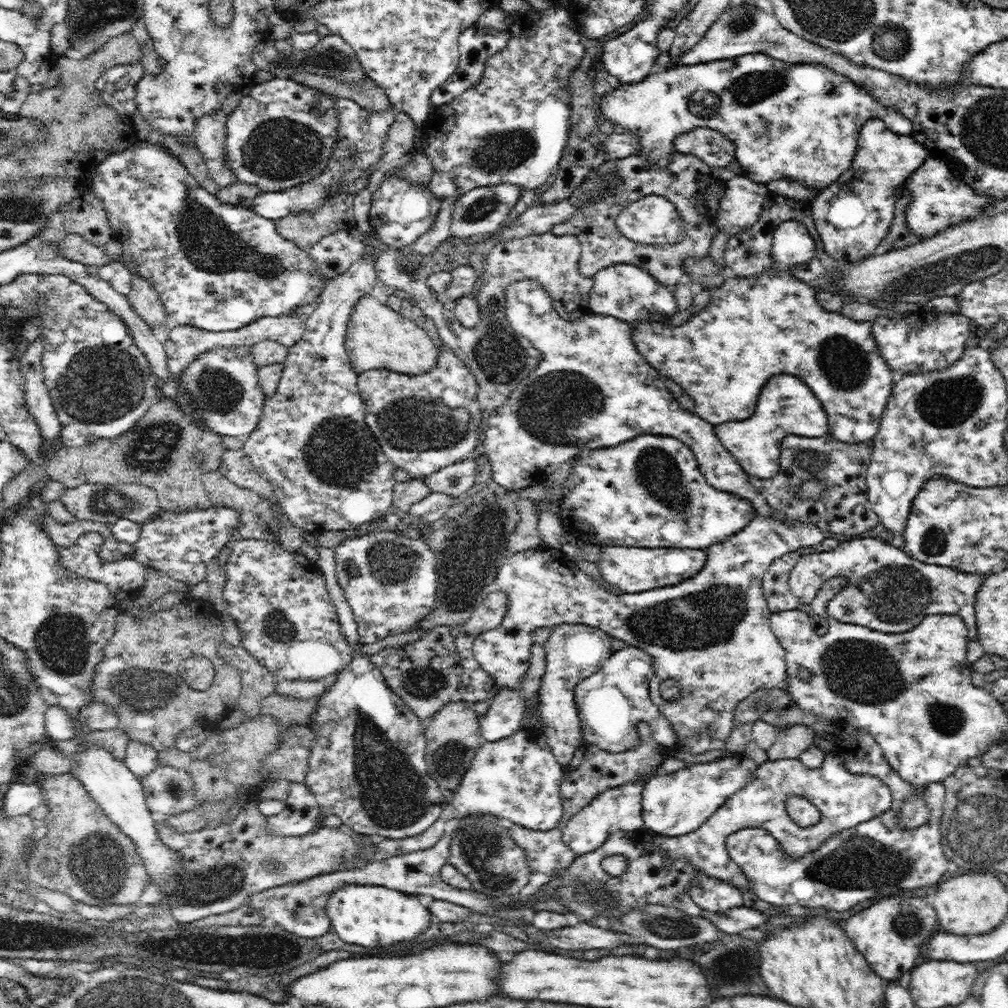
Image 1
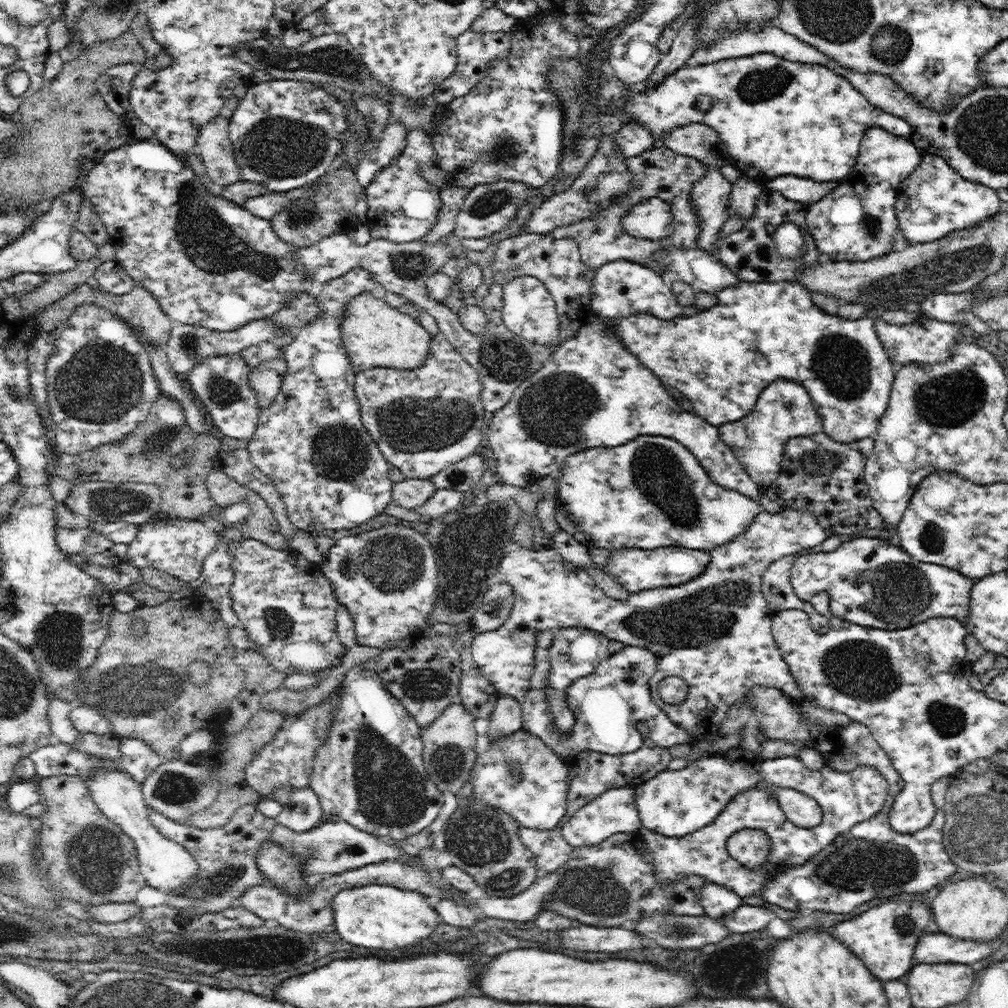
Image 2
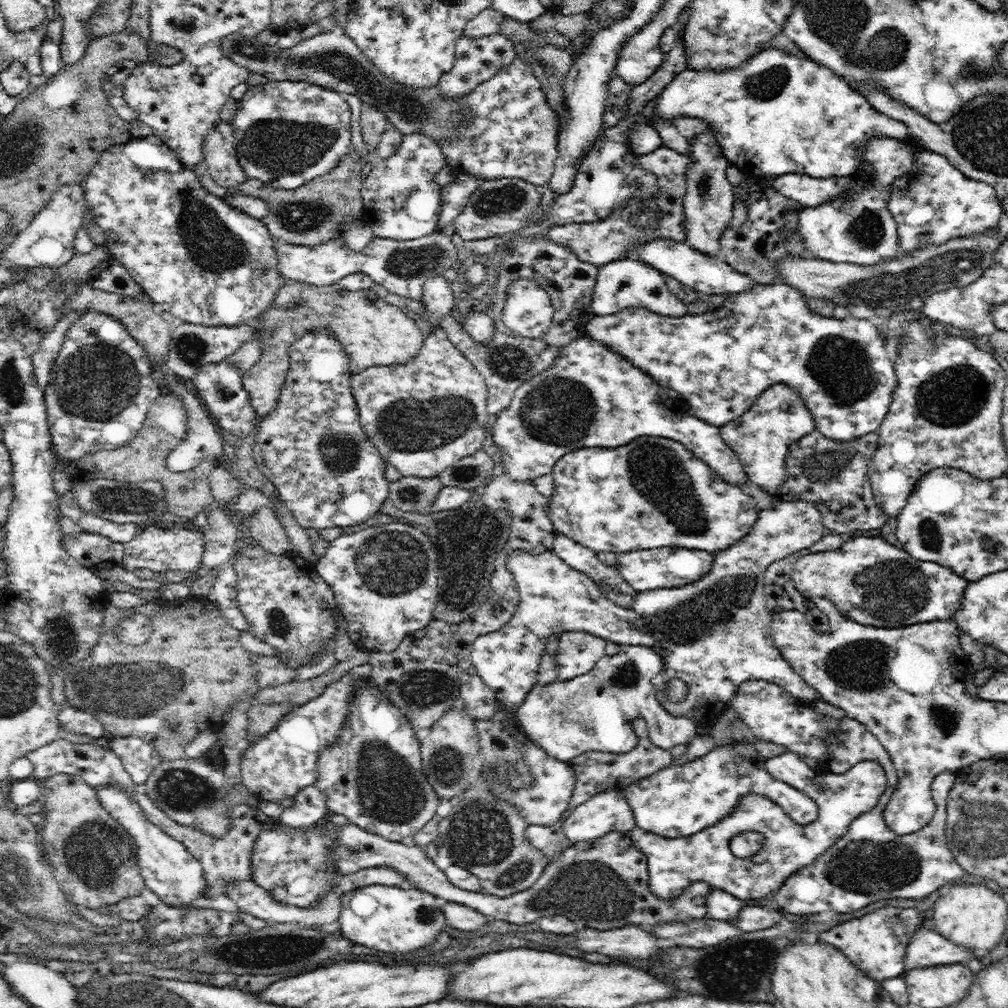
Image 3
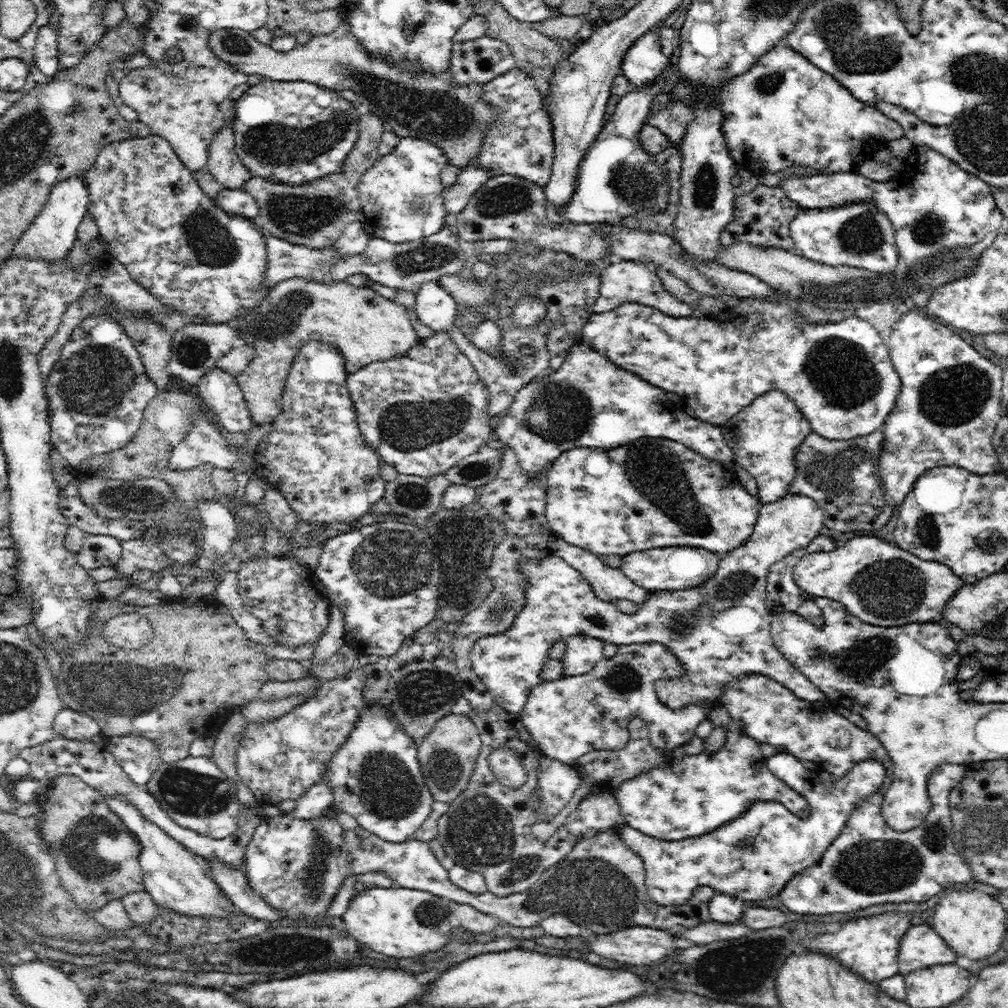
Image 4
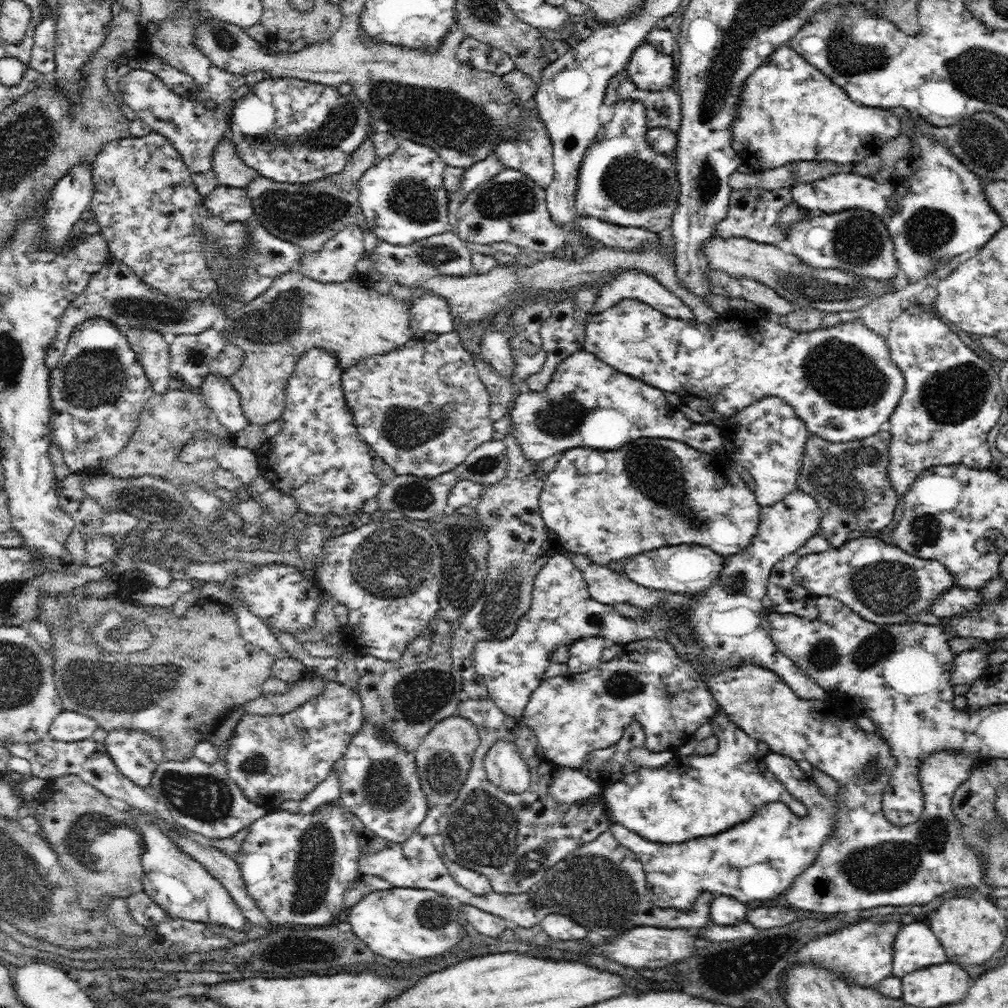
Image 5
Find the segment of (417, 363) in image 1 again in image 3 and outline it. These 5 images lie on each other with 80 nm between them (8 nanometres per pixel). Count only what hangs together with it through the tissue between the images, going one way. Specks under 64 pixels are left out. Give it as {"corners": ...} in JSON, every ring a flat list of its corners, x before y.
{"corners":[[298,281,282,284,274,296,272,306,249,322,254,329,254,341,261,343,263,352,258,362,242,376,243,388,250,395,252,407,259,421,278,406,290,368,290,348,304,333,330,329,342,344,349,361,351,375,370,366,389,366,412,361,427,338,401,308,390,305,368,290,339,290,326,292,319,286,302,287]]}

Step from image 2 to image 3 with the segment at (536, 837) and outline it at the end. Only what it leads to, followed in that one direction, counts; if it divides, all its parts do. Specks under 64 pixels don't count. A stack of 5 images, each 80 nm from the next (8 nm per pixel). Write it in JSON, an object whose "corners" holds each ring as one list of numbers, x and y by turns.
{"corners":[[532,824,526,827,525,835,532,846,541,850,552,861,570,845,560,825,543,827,540,824]]}

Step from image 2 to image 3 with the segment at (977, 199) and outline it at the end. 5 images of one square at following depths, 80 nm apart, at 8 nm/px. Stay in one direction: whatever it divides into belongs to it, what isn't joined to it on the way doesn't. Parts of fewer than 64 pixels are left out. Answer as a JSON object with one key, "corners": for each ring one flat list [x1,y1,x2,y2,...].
{"corners":[[914,148,912,168,905,176,896,178,892,182,887,205,892,218,896,221,901,254,906,254,930,245,944,244,951,238,973,237,978,233,993,229,998,226,998,221,1002,218,1000,202,994,187,986,182,966,178,966,175,950,164,945,156,931,150]]}

